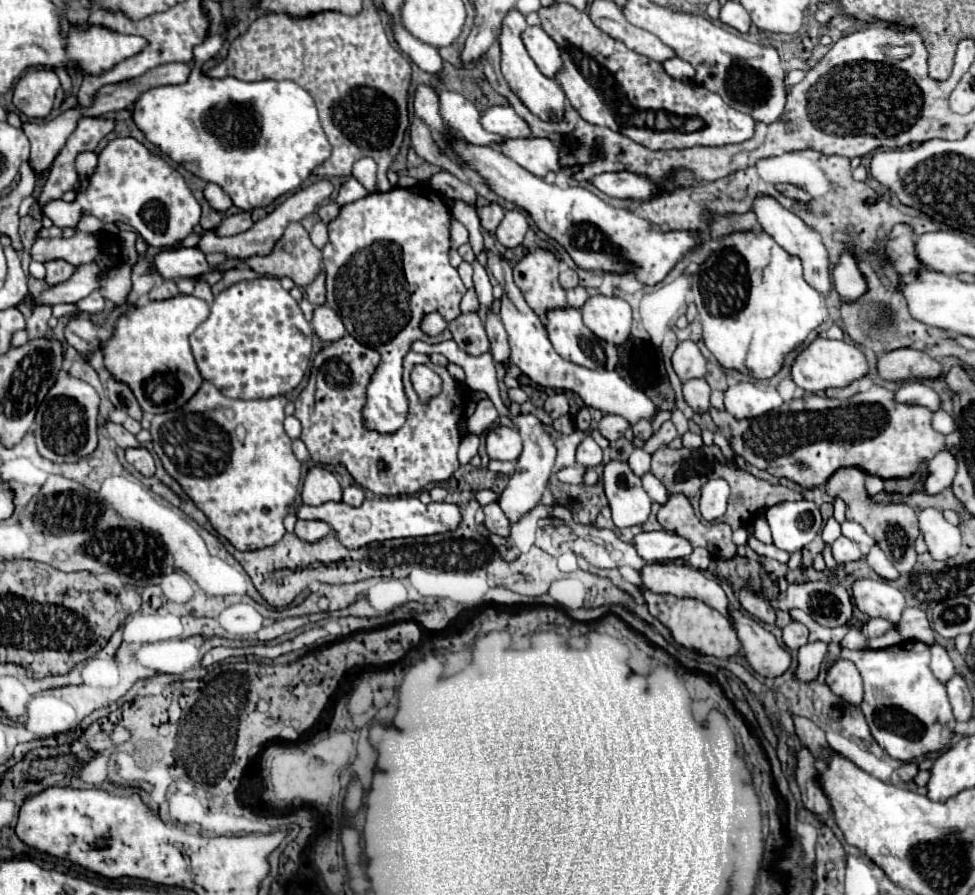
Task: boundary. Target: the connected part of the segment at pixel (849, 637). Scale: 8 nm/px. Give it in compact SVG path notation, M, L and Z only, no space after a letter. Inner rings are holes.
M853 628L843 638L841 645L850 650L862 650L865 647L866 642L867 638L862 634L862 631Z

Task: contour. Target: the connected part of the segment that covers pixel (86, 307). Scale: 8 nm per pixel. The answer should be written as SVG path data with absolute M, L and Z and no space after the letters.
M93 291L87 299L83 299L83 301L79 301L77 303L79 307L81 307L81 311L85 311L85 313L101 313L103 309L105 309L105 299L103 299L103 295L99 293L99 291Z

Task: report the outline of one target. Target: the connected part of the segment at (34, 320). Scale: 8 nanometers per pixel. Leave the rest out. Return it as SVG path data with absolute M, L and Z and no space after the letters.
M37 307L33 317L27 319L27 333L29 339L39 339L39 337L47 337L47 321L51 317L51 307Z

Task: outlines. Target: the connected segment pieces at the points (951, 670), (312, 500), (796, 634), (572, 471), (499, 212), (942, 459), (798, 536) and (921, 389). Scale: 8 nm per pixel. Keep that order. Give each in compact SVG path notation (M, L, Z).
M931 645L931 671L941 683L947 683L955 675L955 667L941 645Z
M317 465L309 469L301 497L307 505L323 505L327 501L341 501L343 489L331 471Z
M791 621L787 627L783 627L783 643L793 651L805 645L807 637L809 637L809 629L799 621Z
M573 465L573 467L567 467L567 469L559 471L559 473L557 473L557 479L559 479L559 481L565 481L565 483L581 485L585 473L587 473L587 469L585 469L583 465Z
M489 203L485 207L477 207L477 215L479 215L479 221L481 221L481 227L489 233L495 233L497 225L501 223L503 215L505 215L505 209L497 203Z
M945 449L929 461L929 477L925 481L925 493L927 495L941 493L943 489L951 487L953 477L955 477L955 457Z
M811 501L779 503L767 509L765 517L773 533L773 543L787 553L801 551L821 531L819 507Z
M909 381L909 383L901 385L901 389L895 393L895 401L897 403L909 403L909 405L923 405L931 411L941 409L939 395L921 381Z

